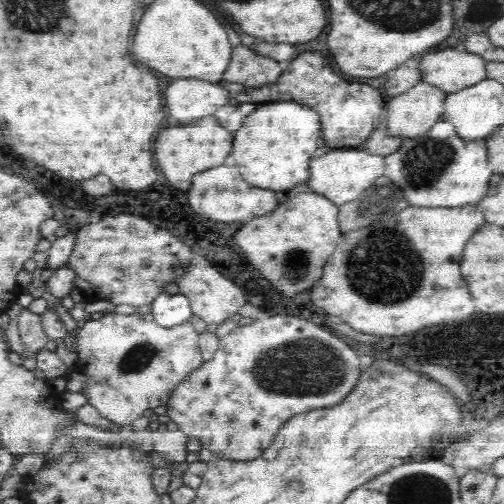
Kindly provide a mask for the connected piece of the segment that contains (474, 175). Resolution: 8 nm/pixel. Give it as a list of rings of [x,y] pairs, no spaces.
[[[445,116],[438,119],[438,122],[430,130],[426,130],[420,136],[402,137],[402,144],[398,146],[396,152],[392,152],[383,158],[384,166],[381,173],[392,185],[396,185],[400,189],[402,197],[406,198],[406,202],[410,206],[454,208],[464,206],[464,204],[474,204],[480,198],[484,198],[490,177],[495,173],[488,164],[485,138],[465,141],[456,135],[454,126]]]

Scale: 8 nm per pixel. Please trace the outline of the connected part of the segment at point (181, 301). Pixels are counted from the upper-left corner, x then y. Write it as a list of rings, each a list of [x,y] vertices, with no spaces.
[[[162,290],[151,300],[149,306],[154,320],[165,327],[188,321],[193,314],[188,298],[182,293],[169,294]]]

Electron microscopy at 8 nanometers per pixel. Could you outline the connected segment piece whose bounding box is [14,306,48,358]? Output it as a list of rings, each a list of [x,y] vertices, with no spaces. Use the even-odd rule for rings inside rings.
[[[24,306],[18,308],[18,314],[14,318],[19,326],[22,344],[25,346],[24,356],[30,358],[33,358],[33,354],[44,348],[46,342],[48,342],[39,318],[38,313],[32,312]]]

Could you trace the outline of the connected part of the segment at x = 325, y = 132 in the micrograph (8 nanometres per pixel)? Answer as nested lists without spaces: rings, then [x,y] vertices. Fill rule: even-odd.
[[[320,52],[298,54],[298,58],[294,58],[290,66],[272,84],[269,84],[268,88],[270,88],[270,100],[292,98],[316,108],[320,114],[322,144],[331,148],[361,147],[376,128],[383,126],[385,112],[380,93],[364,82],[346,82],[344,78],[340,78],[330,70],[330,66],[326,64]],[[376,116],[380,118],[378,124],[374,124]]]

